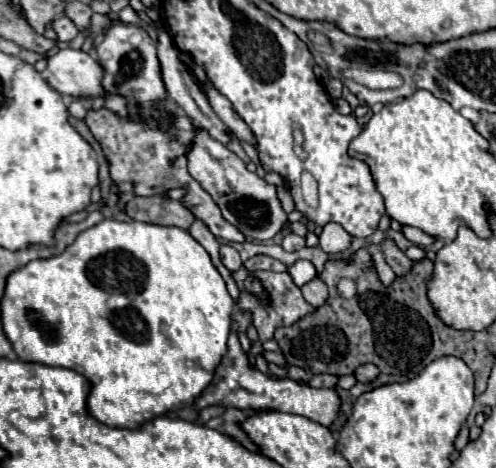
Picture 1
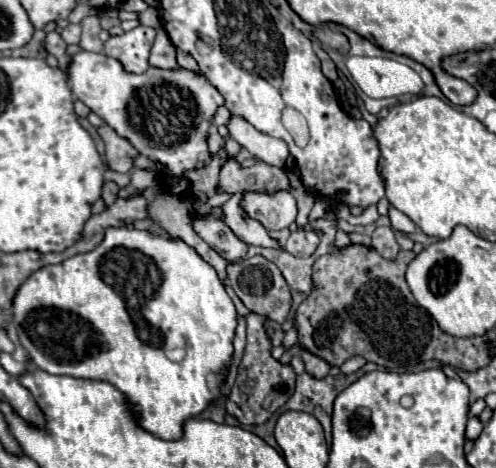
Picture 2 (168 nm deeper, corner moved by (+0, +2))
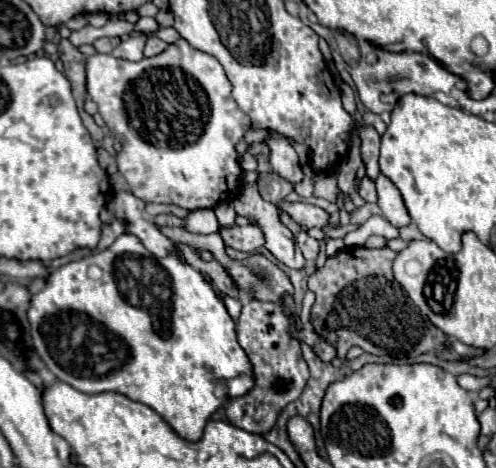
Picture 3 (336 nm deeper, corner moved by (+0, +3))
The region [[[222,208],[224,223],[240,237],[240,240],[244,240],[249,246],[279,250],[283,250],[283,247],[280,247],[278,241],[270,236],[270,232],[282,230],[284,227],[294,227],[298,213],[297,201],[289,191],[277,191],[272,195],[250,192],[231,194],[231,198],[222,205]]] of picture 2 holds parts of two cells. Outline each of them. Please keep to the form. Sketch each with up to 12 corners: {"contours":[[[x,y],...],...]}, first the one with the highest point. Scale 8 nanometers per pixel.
{"contours":[[[289,191],[243,192],[241,208],[272,233],[294,227]],[[243,193],[222,205],[224,223],[249,246],[283,250],[241,208]]]}

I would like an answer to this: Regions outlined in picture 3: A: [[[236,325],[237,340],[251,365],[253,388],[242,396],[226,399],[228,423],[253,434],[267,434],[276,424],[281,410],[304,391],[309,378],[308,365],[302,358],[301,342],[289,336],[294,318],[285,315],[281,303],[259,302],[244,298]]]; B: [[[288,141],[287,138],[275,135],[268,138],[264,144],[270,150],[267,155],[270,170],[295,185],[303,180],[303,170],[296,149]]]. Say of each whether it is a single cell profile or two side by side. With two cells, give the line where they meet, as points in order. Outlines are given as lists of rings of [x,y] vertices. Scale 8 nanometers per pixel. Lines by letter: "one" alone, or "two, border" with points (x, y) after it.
A: one
B: one

